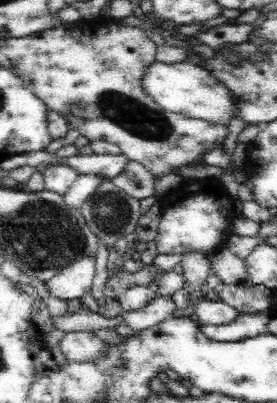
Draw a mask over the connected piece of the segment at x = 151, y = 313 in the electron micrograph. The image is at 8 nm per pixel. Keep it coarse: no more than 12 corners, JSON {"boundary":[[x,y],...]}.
{"boundary":[[157,296],[144,308],[123,312],[126,325],[145,331],[178,314],[171,296]]}

